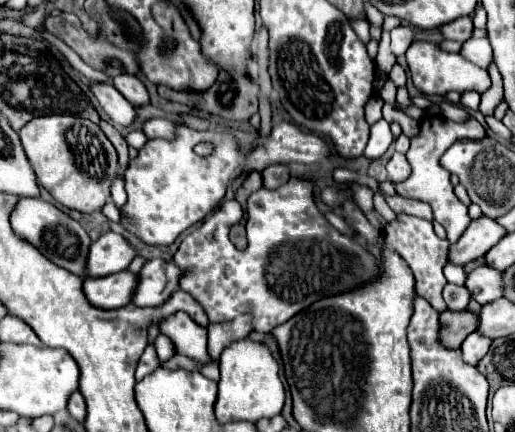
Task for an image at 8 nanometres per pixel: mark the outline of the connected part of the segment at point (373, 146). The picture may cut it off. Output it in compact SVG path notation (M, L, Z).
M382 118L378 120L372 128L370 128L370 140L366 144L366 150L364 150L364 156L368 160L374 160L374 158L380 158L388 146L392 144L392 132L390 132L390 124Z

